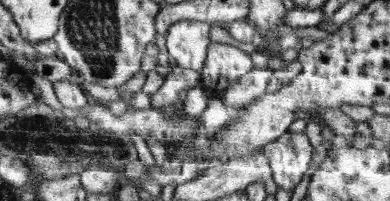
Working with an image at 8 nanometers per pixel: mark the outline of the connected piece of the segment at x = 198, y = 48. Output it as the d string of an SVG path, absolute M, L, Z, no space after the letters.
M180 20L166 34L168 55L186 69L201 71L208 58L212 23Z

